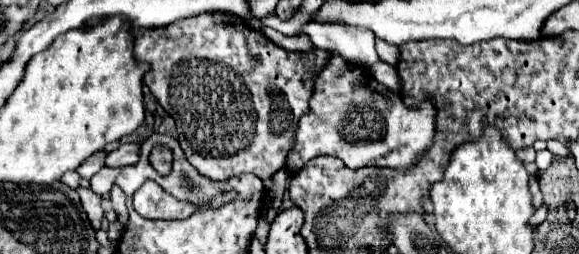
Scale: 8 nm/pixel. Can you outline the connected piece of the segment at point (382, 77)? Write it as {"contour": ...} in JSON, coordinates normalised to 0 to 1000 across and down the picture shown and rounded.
{"contour":[[[653,240],[653,256],[639,264],[639,280],[642,280],[646,303],[649,303],[656,327],[663,327],[674,358],[691,366],[691,311],[687,311],[687,287],[684,287],[684,264],[677,264],[677,256],[663,248],[663,240],[660,240],[660,248]]]}

